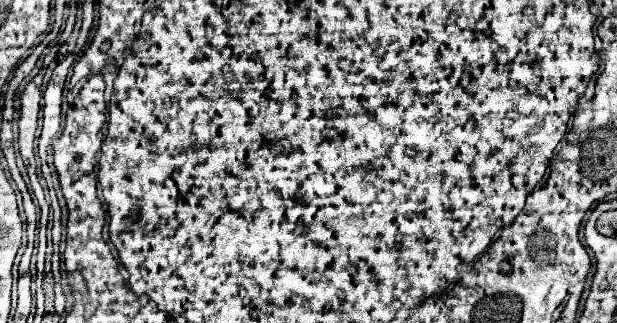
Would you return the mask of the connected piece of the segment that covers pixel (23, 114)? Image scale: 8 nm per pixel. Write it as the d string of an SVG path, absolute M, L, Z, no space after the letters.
M27 84L23 88L23 94L19 96L21 112L19 112L19 148L33 148L35 142L35 130L37 130L37 114L39 114L39 100L41 90Z

